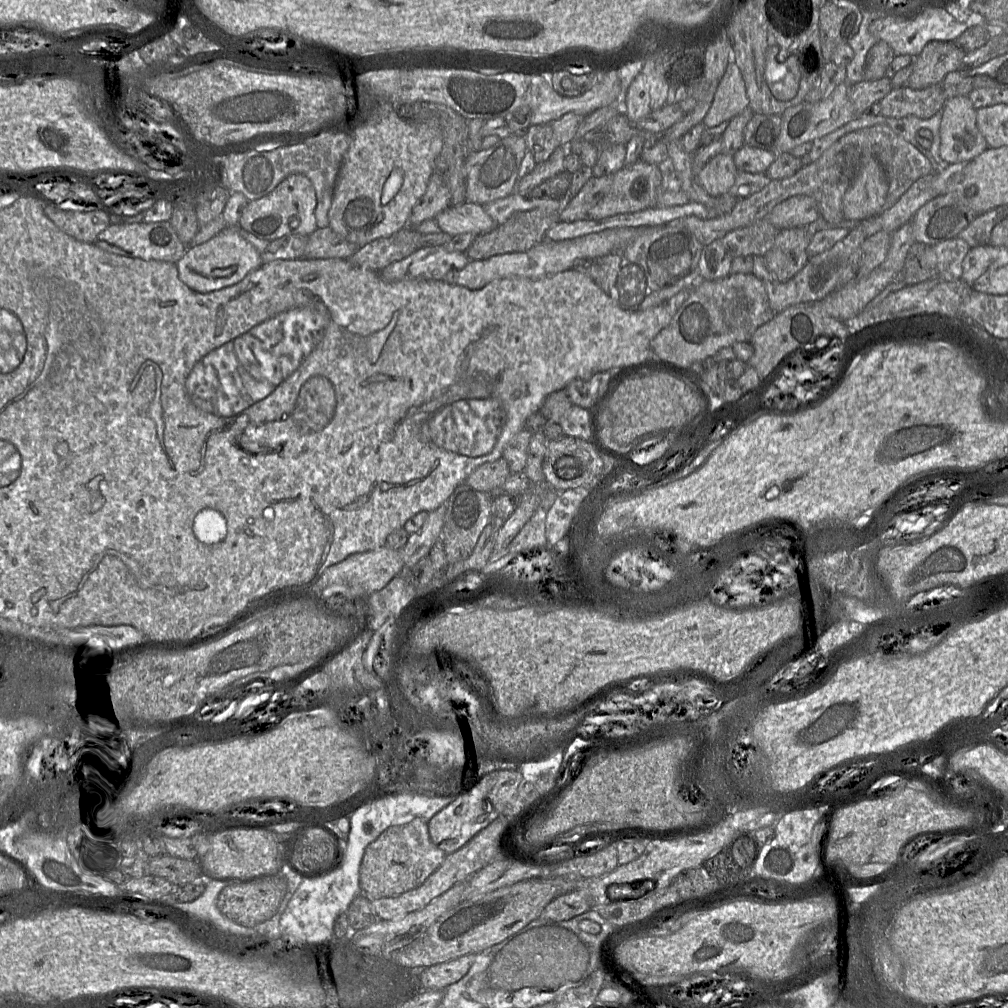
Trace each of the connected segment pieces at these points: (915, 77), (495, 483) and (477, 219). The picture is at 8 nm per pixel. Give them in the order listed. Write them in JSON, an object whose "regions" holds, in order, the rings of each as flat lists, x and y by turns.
{"regions":[[[931,41,913,60,913,71,907,86,920,90,941,84,950,72,962,68,966,52,954,41]],[[500,457,476,468,465,480,465,483,480,492,490,492,502,485,511,474,507,461]],[[468,201,461,205,449,206,437,214,434,220,442,232,452,237,469,232,476,235,488,233,498,226,482,205]]]}

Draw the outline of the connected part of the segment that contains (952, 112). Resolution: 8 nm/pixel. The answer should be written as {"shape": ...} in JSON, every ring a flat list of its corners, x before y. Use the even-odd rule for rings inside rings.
{"shape":[[968,96,947,99,940,124,943,165,966,163,988,148,977,127,976,111]]}

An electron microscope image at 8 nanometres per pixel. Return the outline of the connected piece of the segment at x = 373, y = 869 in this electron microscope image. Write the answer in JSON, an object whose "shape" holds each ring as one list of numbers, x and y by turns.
{"shape":[[415,818,383,831,365,849,360,865,361,894,369,901,396,896,421,885,444,861,446,853,430,839,428,822]]}

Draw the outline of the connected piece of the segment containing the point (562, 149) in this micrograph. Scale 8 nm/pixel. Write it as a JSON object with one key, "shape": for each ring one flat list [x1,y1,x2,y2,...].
{"shape":[[559,145,546,161,538,163,530,173,518,180,514,192,526,196,545,180,564,171,564,160,567,154,567,146]]}

